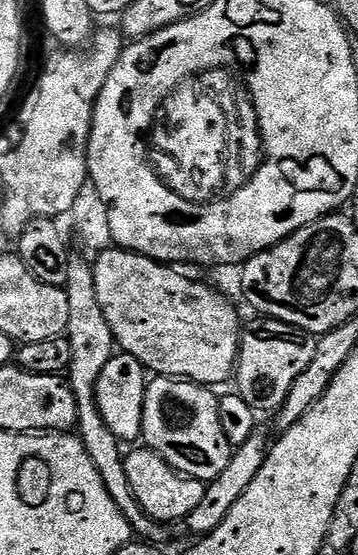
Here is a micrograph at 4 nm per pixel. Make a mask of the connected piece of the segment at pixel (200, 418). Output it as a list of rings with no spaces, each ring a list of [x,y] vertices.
[[[157,377],[149,384],[145,409],[143,411],[143,443],[149,450],[159,453],[163,461],[167,461],[184,475],[202,479],[205,484],[210,484],[218,479],[223,469],[229,467],[233,459],[234,448],[227,441],[227,433],[223,433],[223,421],[219,421],[220,398],[210,388],[199,384],[190,383],[188,379],[170,379]]]

